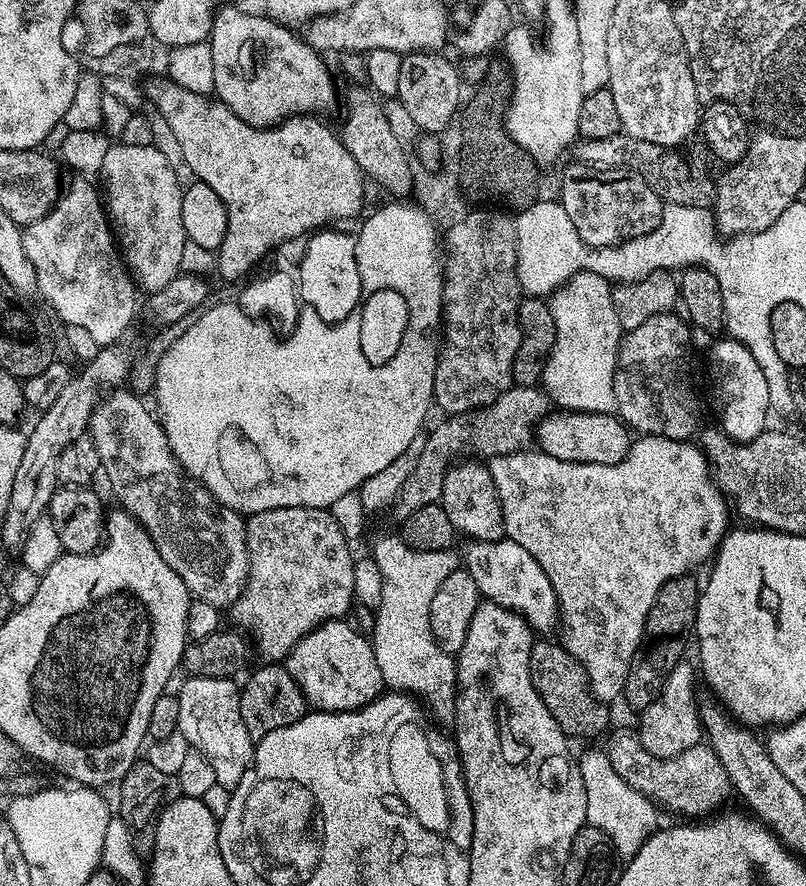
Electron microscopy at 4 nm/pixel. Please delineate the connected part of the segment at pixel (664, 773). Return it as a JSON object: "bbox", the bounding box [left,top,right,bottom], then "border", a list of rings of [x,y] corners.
{"bbox":[606,727,733,818],"border":[[[613,727],[607,733],[606,751],[610,758],[610,766],[618,770],[618,775],[634,790],[638,790],[653,804],[661,809],[669,808],[672,812],[682,812],[683,817],[696,818],[699,812],[708,812],[711,808],[719,809],[728,792],[733,791],[732,782],[726,772],[726,766],[718,762],[718,754],[708,747],[707,743],[695,744],[690,750],[684,750],[674,758],[658,758],[646,750],[640,741],[639,731],[632,728]]]}

